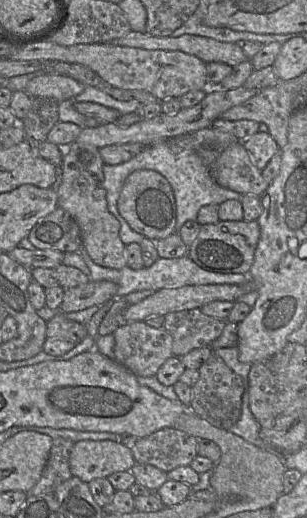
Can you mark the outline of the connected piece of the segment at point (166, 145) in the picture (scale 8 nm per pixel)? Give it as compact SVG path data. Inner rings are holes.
M179 135L146 146L140 153L124 163L117 165L104 164L103 166L104 179L102 187L106 191L108 211L114 215L120 223L119 236L126 246L131 243L139 244L145 237L134 231L120 215L117 208L117 201L126 178L132 172L143 169L155 170L163 175L169 182L176 203L175 233L178 233L185 222L196 221L198 211L204 205L219 205L226 200L230 200L230 198L239 198L241 201L242 195L240 193L223 188L214 181L210 175L209 168L204 164L194 149L191 135Z

